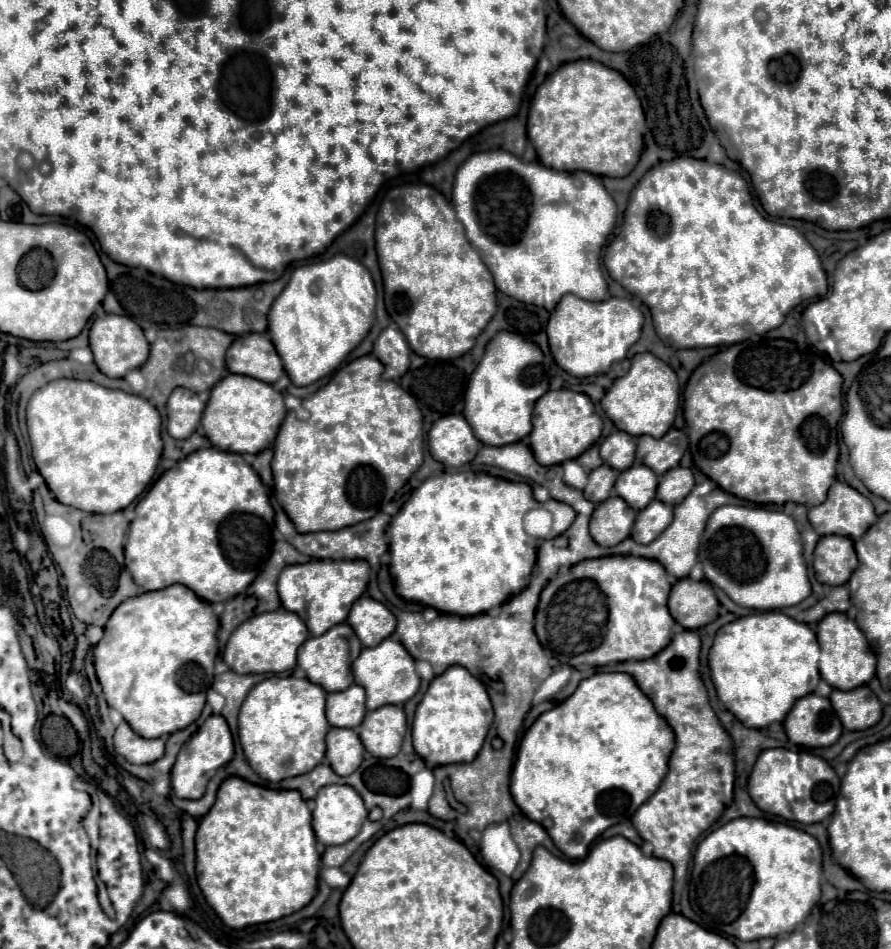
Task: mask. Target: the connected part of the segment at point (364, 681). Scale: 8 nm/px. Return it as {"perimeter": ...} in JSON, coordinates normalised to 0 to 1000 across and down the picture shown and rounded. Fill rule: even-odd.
{"perimeter":[[[432,672],[421,683],[407,683],[396,698],[396,714],[412,731],[412,748],[421,748],[432,742],[455,742],[466,733],[473,721],[466,708],[466,695],[459,691],[455,681],[441,672]]]}

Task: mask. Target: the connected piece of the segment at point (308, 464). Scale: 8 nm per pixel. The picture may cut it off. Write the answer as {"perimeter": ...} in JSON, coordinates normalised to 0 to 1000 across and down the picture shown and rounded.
{"perimeter":[[[405,375],[385,386],[365,409],[340,421],[340,430],[347,434],[345,443],[336,443],[331,434],[320,438],[309,462],[304,491],[309,525],[333,561],[383,558],[419,546],[475,489],[475,436],[459,413],[439,400],[430,400],[428,394],[428,381],[421,375]]]}

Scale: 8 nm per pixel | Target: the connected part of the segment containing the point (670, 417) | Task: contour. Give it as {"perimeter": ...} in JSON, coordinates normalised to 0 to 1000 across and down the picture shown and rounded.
{"perimeter":[[[731,371],[713,373],[708,381],[708,390],[688,403],[688,407],[677,417],[675,428],[695,453],[706,455],[708,459],[728,457],[742,462],[758,443],[762,428],[762,400],[758,392]]]}

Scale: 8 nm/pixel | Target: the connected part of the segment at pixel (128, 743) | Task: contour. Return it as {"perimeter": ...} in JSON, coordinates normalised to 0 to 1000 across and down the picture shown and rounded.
{"perimeter":[[[143,761],[134,763],[134,767],[129,769],[127,784],[129,784],[129,792],[147,805],[172,805],[185,792],[185,780],[183,778],[163,780],[158,776],[154,776],[145,767]]]}

